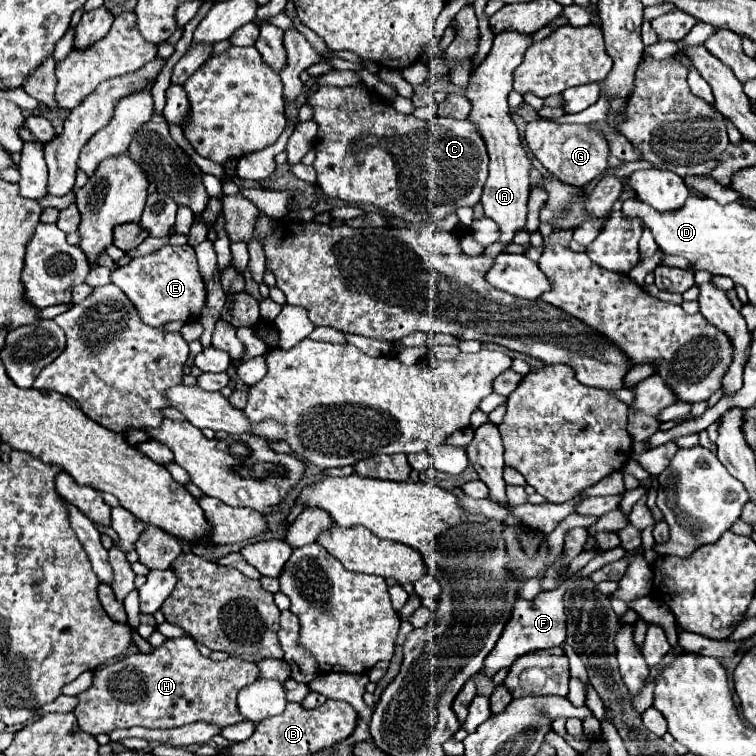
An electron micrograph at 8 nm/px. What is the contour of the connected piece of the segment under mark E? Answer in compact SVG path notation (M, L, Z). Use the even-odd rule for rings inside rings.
M166 245L156 253L136 257L130 261L130 265L112 271L112 283L128 295L140 319L150 327L160 327L168 321L186 323L198 319L202 309L206 307L206 281L200 275L196 253L190 245Z

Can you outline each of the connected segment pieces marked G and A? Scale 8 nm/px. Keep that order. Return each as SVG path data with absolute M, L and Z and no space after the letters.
M534 119L526 127L526 143L534 157L562 183L584 187L608 167L608 145L604 135L588 125L556 125L544 119Z
M504 31L494 37L492 49L486 55L486 59L470 73L468 85L462 91L466 99L472 103L470 111L470 121L474 127L480 131L488 155L490 155L490 177L484 185L484 195L482 195L482 205L484 213L498 223L500 237L498 243L512 243L516 233L526 227L526 215L528 215L528 193L530 193L530 169L532 163L526 157L526 151L520 143L516 123L510 117L510 107L508 107L508 93L512 91L512 73L514 69L522 63L524 51L530 45L528 35L520 35L516 31Z

